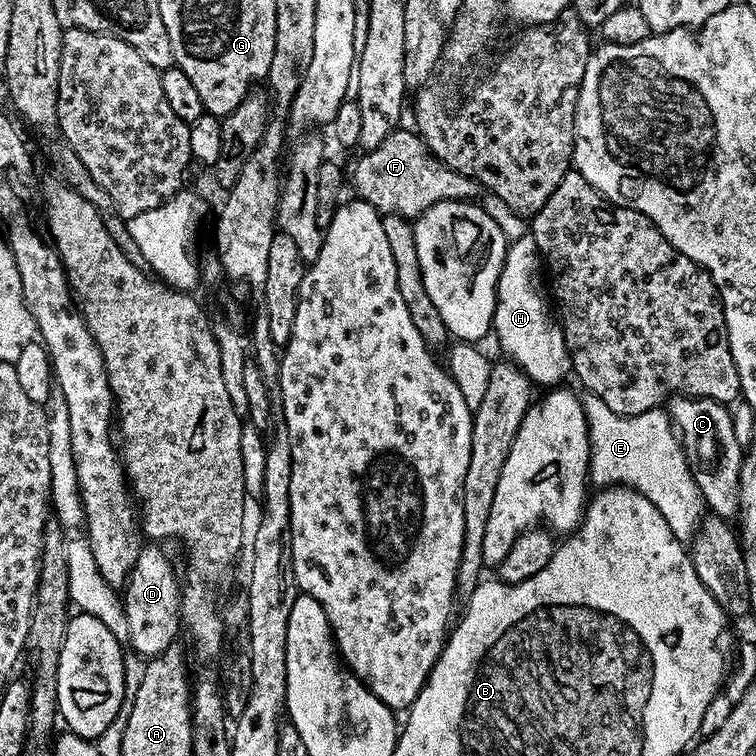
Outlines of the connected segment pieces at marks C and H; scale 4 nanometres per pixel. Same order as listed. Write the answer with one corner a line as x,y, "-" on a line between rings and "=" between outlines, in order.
671,397
666,406
705,509
713,516
731,521
739,510
739,477
744,446
738,442
734,420
728,411
727,405
700,397
=
530,232
509,243
496,287
495,314
492,316
493,333
501,350
511,363
528,377
533,385
552,388
571,373
572,363
565,345
564,329
550,316
551,305
542,296
544,283
543,259

